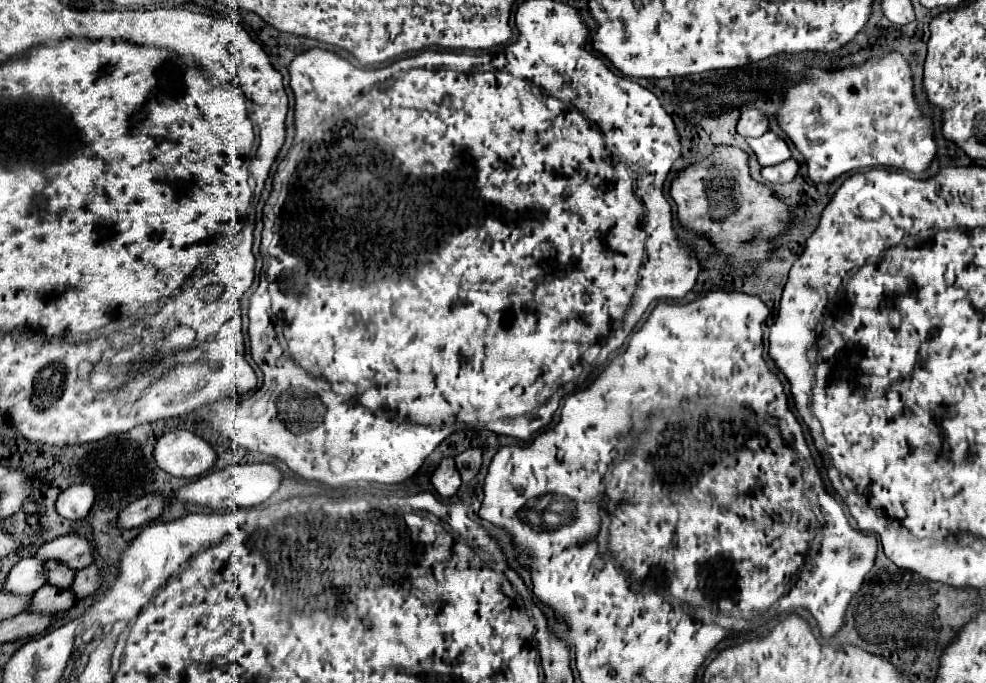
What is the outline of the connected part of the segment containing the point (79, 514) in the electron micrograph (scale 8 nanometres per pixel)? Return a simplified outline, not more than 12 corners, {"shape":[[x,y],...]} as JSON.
{"shape":[[89,485],[65,489],[57,513],[69,521],[85,519],[95,501]]}

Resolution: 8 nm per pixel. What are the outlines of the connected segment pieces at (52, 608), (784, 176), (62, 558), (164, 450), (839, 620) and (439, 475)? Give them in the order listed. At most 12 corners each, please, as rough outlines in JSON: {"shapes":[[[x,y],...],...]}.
{"shapes":[[[41,587],[29,613],[59,615],[75,603],[69,591]],[[791,157],[771,167],[761,167],[767,183],[789,183],[799,171]],[[79,535],[41,545],[33,557],[79,571],[93,563],[93,545]],[[185,429],[165,433],[155,463],[173,477],[209,471],[213,447]],[[819,477],[821,551],[789,607],[829,639],[875,565],[877,537],[849,525]],[[451,457],[433,471],[431,483],[443,499],[457,493],[461,477]]]}

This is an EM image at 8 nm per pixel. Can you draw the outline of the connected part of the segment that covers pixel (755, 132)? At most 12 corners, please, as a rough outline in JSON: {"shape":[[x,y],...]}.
{"shape":[[757,109],[745,111],[737,121],[743,137],[761,137],[767,117]]}

